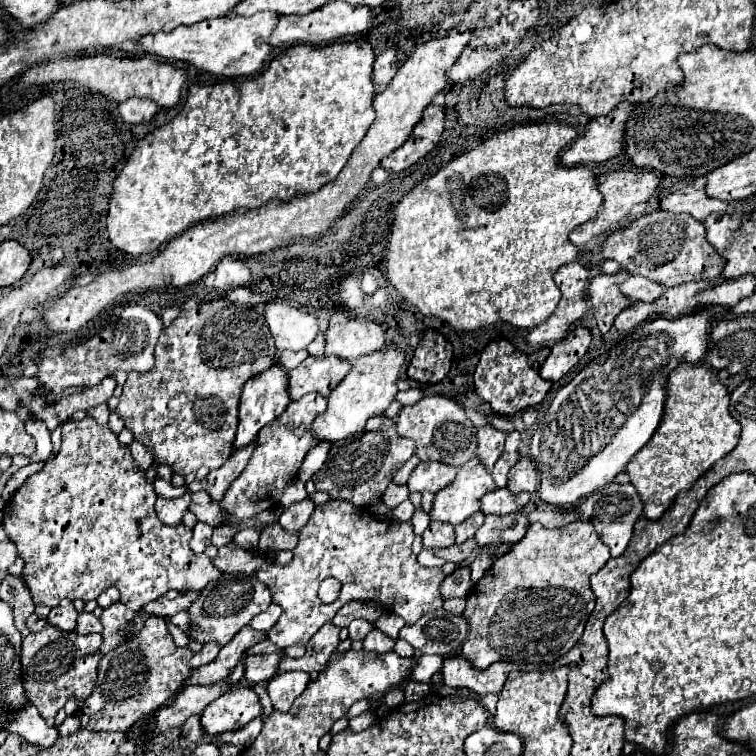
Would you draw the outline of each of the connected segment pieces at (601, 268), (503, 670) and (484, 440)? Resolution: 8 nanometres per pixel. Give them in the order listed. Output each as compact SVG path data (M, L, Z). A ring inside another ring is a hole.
M603 262L599 266L593 266L591 269L591 277L594 278L600 274L614 274L620 269L620 265L617 262Z
M453 656L443 664L443 682L451 688L467 688L479 696L501 692L507 674L515 666L509 662L495 662L485 670L471 668L471 662L467 662L461 656Z
M491 426L477 430L477 452L475 452L475 456L479 456L479 460L485 464L487 470L491 470L495 460L499 458L499 454L503 454L505 438L507 438L505 432L495 430Z

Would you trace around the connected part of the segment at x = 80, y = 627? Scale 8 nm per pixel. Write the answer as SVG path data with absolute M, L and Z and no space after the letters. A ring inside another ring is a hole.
M81 612L81 614L79 614L79 620L77 620L77 628L75 628L75 632L77 632L77 634L103 632L103 626L101 626L101 620L99 620L95 614Z

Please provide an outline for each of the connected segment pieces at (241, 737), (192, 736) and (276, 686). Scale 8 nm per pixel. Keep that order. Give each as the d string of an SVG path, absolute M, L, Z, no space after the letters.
M261 712L259 718L255 718L253 722L249 722L245 728L241 728L241 730L237 730L237 732L221 734L221 736L217 736L217 738L219 738L221 742L229 742L229 744L233 744L233 746L237 746L237 748L241 750L243 746L251 744L251 742L259 736L261 726L263 726L263 712Z
M191 716L191 718L187 718L183 722L181 736L187 738L189 742L199 742L199 738L203 736L203 728L201 728L201 722L199 722L199 716Z
M285 672L273 678L267 684L269 698L273 702L273 708L279 712L287 712L297 696L303 694L303 690L309 684L309 674L307 672Z

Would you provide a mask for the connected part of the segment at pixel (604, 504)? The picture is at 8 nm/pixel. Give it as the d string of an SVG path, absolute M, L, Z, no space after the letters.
M611 482L611 484L603 486L603 490L597 490L595 494L585 498L585 502L581 502L575 510L569 510L569 512L565 512L565 510L561 510L561 512L559 510L531 512L527 518L529 518L529 522L539 522L549 530L563 528L569 522L573 522L575 518L589 520L595 526L595 532L599 534L599 538L609 546L611 556L621 556L625 552L629 540L631 540L633 524L637 522L641 512L643 512L643 502L641 502L637 490L633 488L633 484L615 484L615 482Z

